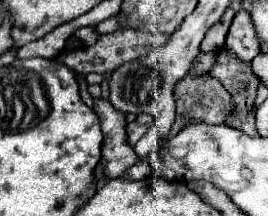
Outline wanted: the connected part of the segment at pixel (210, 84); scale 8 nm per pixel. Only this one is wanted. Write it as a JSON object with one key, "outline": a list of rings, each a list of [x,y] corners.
{"outline":[[[209,75],[203,77],[185,77],[183,81],[179,81],[179,85],[175,87],[175,101],[177,101],[177,119],[171,127],[169,137],[177,135],[185,125],[189,123],[215,123],[221,125],[227,119],[227,113],[231,113],[231,99],[227,97],[227,91],[223,89],[223,85],[219,85],[219,81],[215,81]]]}

